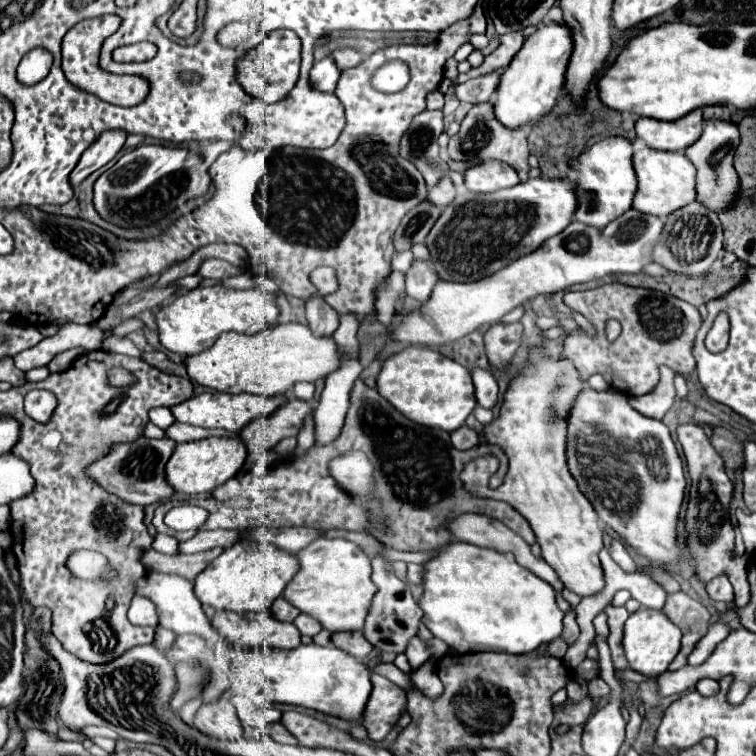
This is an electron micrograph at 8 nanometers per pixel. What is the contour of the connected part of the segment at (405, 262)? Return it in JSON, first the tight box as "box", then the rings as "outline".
{"box":[391,252,413,272],"outline":[[[411,252],[395,254],[395,256],[393,256],[393,262],[391,262],[393,270],[401,270],[401,272],[407,272],[407,270],[411,268],[411,264],[413,264],[413,254],[411,254]]]}

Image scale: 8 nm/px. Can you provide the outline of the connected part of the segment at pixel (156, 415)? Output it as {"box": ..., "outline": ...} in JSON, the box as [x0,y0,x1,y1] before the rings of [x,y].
{"box":[149,408,175,430],"outline":[[[153,408],[153,410],[149,412],[149,418],[151,418],[151,422],[153,422],[155,426],[159,426],[161,430],[167,430],[167,428],[175,422],[175,416],[171,414],[169,408]]]}

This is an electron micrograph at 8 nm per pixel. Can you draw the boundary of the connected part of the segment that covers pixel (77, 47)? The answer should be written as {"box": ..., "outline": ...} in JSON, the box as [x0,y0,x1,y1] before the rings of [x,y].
{"box":[61,15,147,106],"outline":[[[103,15],[79,22],[63,38],[61,68],[63,68],[65,78],[79,90],[95,94],[101,100],[114,105],[135,106],[143,100],[143,96],[147,96],[147,82],[139,76],[115,76],[115,74],[107,74],[105,70],[99,68],[99,46],[107,36],[113,34],[113,28],[119,30],[119,26],[121,26],[121,18],[117,15]]]}

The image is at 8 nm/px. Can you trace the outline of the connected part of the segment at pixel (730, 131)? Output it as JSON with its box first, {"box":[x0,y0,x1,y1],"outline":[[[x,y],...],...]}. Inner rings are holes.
{"box":[685,120,739,210],"outline":[[[707,120],[699,140],[685,150],[687,158],[697,168],[697,194],[703,200],[703,204],[707,204],[707,208],[711,210],[729,208],[733,204],[733,198],[737,196],[739,178],[735,176],[735,168],[733,168],[733,154],[737,146],[739,146],[737,124],[725,120]]]}

